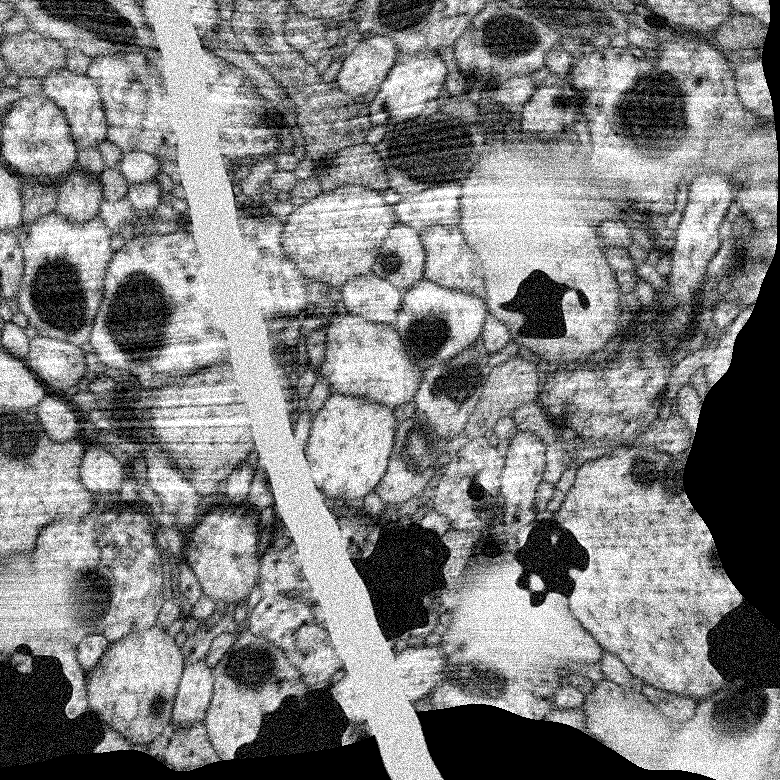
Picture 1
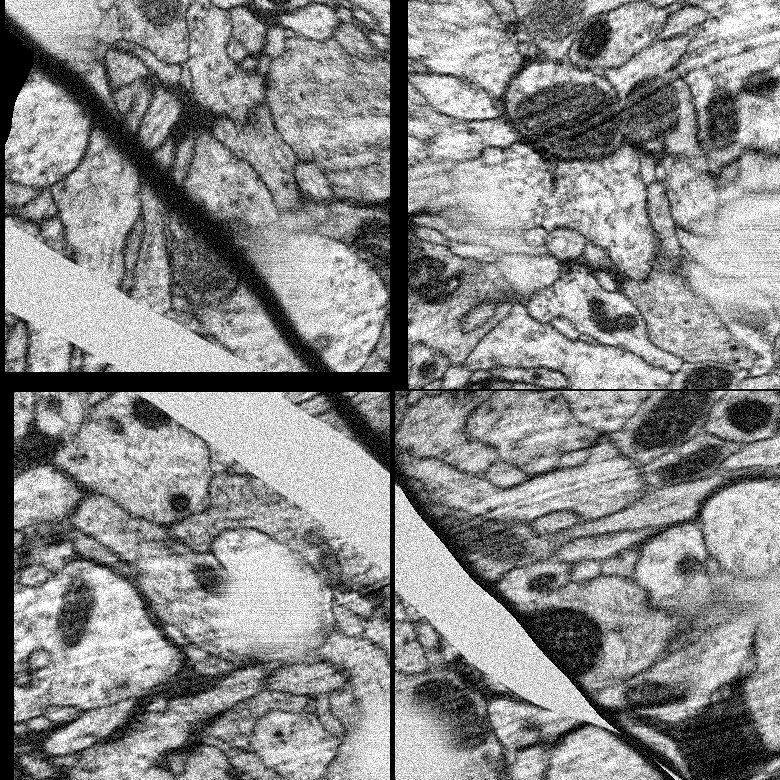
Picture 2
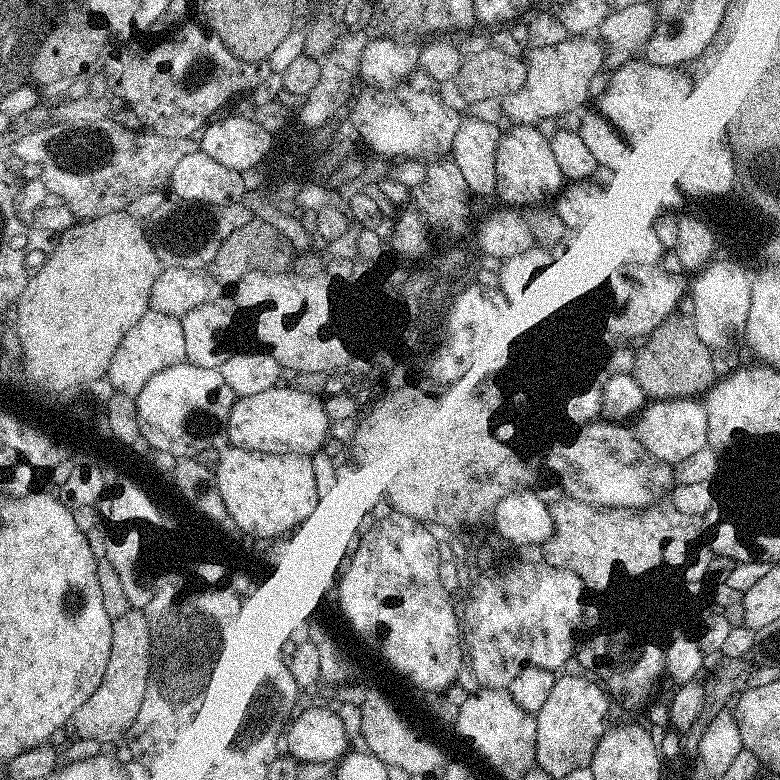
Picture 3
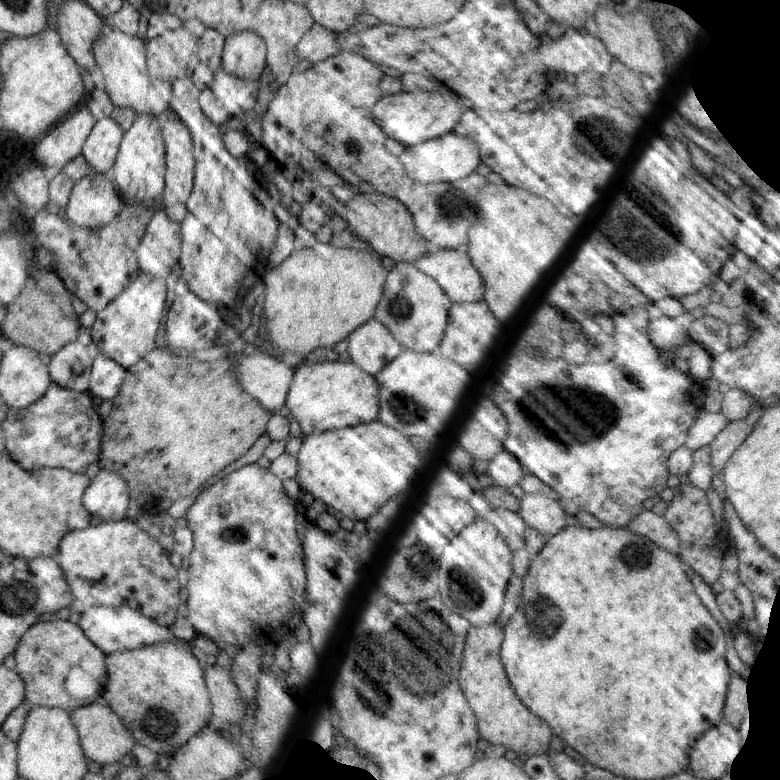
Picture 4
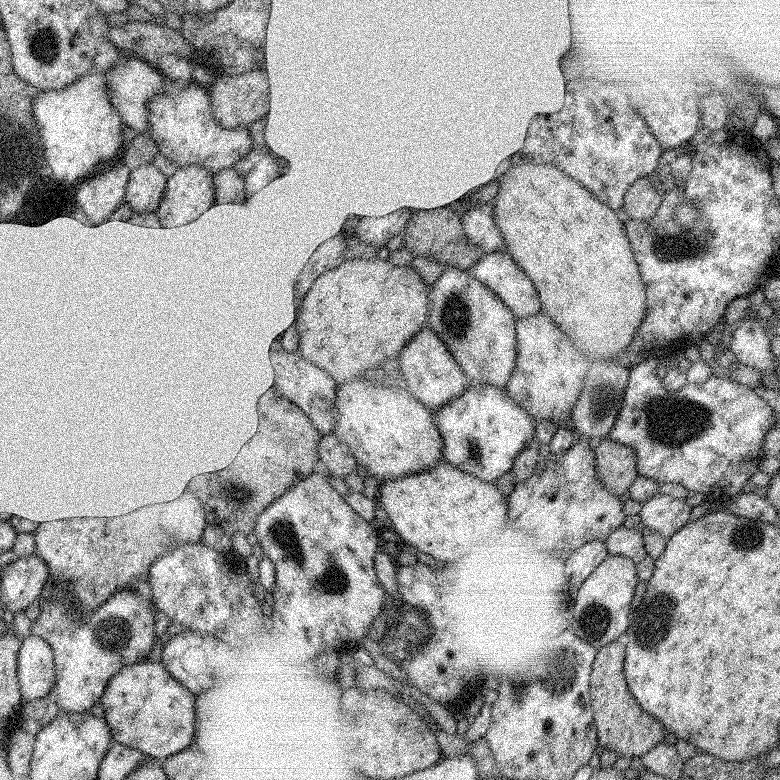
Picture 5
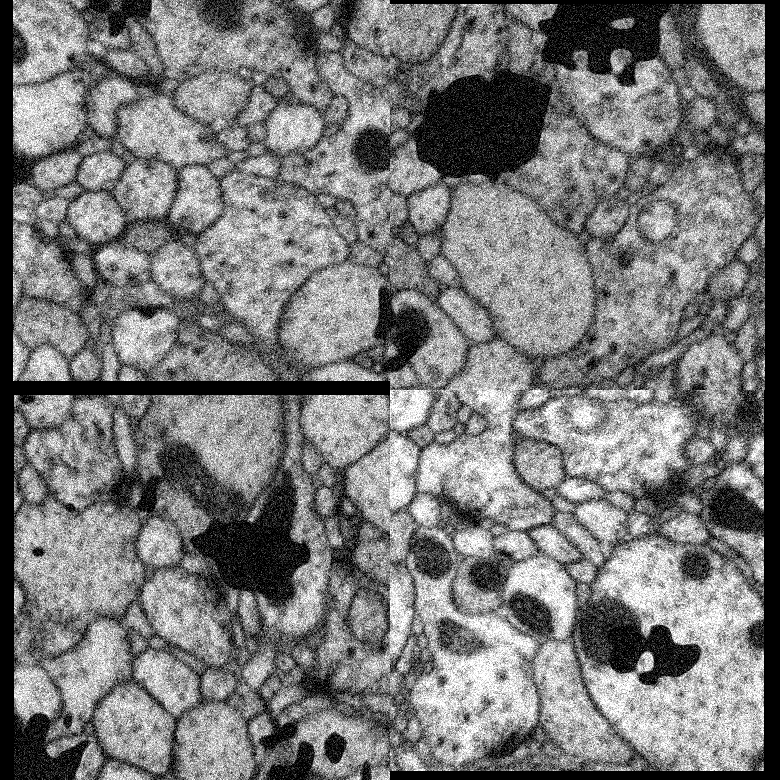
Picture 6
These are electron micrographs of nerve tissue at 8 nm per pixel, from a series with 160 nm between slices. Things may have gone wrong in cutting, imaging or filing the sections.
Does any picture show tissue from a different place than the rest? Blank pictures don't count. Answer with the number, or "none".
2

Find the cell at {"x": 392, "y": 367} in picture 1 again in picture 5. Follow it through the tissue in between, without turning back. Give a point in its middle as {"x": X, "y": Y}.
{"x": 382, "y": 430}

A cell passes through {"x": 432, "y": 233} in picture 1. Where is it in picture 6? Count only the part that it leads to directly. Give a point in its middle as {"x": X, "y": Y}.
{"x": 472, "y": 473}

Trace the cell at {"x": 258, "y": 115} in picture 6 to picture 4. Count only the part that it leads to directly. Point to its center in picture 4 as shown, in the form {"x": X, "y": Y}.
{"x": 229, "y": 222}

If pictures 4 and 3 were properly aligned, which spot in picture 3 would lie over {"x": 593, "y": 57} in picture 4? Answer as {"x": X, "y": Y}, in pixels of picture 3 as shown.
{"x": 96, "y": 78}

